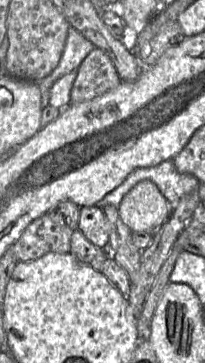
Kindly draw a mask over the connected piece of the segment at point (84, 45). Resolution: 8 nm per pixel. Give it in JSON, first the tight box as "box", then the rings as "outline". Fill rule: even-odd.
{"box":[37,27,95,109],"outline":[[[69,27],[65,47],[57,67],[45,78],[37,82],[41,91],[41,107],[44,109],[50,102],[51,88],[62,76],[78,70],[82,61],[95,48],[80,32]]]}

